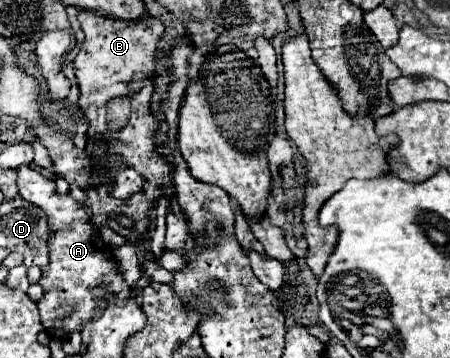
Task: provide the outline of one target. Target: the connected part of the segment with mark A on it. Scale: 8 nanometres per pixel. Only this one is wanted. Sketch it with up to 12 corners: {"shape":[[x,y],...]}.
{"shape":[[34,168],[20,196],[48,216],[38,302],[50,338],[82,330],[132,288],[88,212]]}

